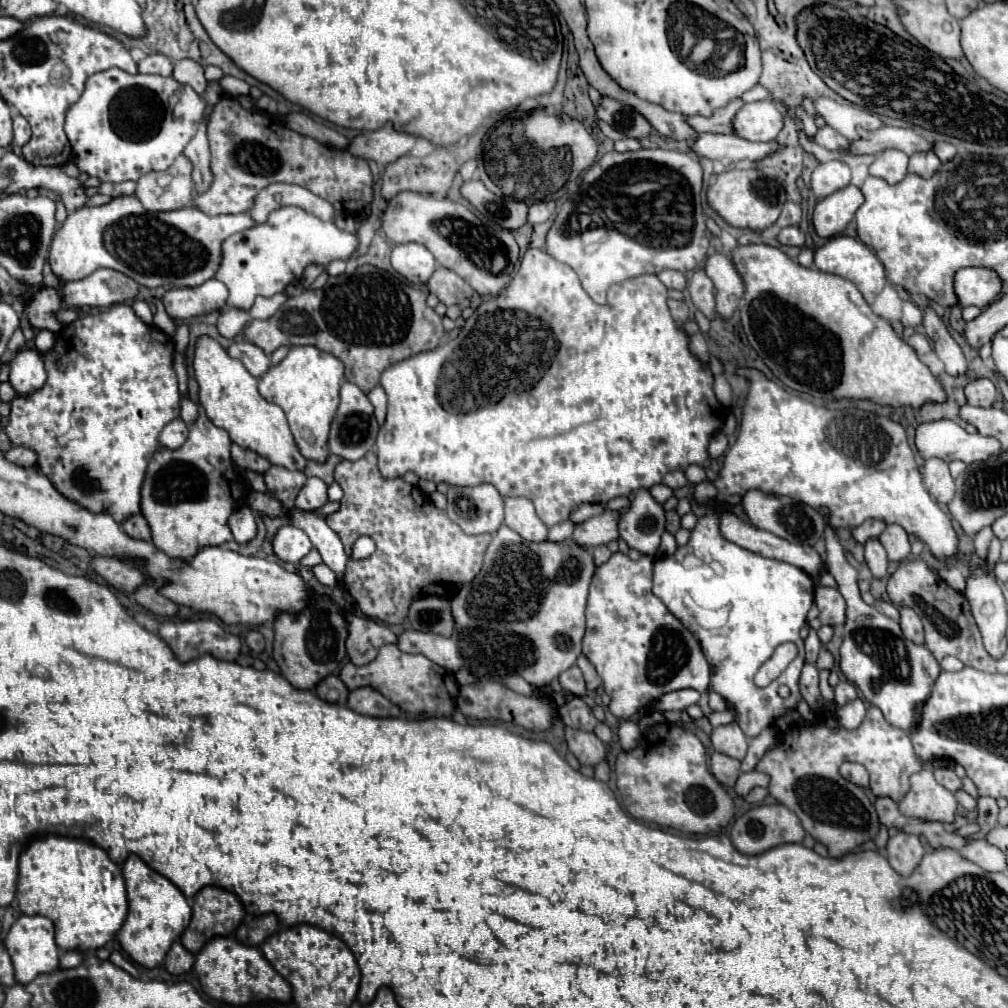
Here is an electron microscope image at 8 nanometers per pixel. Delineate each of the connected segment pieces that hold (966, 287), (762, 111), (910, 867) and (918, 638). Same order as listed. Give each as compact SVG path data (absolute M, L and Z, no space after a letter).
M964 268L956 274L954 290L962 308L970 304L986 308L1000 296L1002 286L1000 276L996 276L996 270L992 268Z
M772 100L744 104L734 118L736 134L752 142L768 142L780 134L784 116Z
M898 832L894 838L890 838L886 846L886 858L890 866L904 878L916 870L924 852L926 850L920 844L920 838L904 832Z
M902 606L898 610L900 610L900 628L904 636L916 644L924 644L924 630L922 630L920 616L908 606Z

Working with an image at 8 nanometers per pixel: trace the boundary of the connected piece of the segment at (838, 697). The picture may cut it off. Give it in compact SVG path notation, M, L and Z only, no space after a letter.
M840 682L840 684L834 688L834 700L836 700L836 704L840 704L840 706L852 702L856 696L858 696L858 694L856 694L856 688L854 688L854 684L850 684L850 682Z

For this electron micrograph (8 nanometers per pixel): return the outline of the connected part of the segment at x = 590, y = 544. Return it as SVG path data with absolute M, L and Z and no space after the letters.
M606 510L604 514L598 514L582 524L576 524L574 528L574 540L582 548L594 548L600 544L608 544L610 540L618 538L618 518L620 512Z

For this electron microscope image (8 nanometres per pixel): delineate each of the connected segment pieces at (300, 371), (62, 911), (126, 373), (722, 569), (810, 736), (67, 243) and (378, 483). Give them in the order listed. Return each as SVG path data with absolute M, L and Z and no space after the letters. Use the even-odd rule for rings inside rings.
M296 346L280 364L272 366L258 382L260 396L264 396L268 402L278 404L286 412L294 440L308 460L324 462L328 458L326 440L330 422L338 408L338 390L342 380L344 366L336 356L322 352L316 346Z
M64 836L38 838L20 854L20 876L18 876L16 900L24 914L48 916L54 922L56 944L64 952L78 950L86 954L102 948L122 928L128 914L128 898L126 898L126 886L124 886L124 876L120 866L114 864L108 858L108 854L102 848L94 846L92 842L64 838Z
M114 304L96 316L80 316L66 324L60 334L56 334L54 348L42 354L48 374L46 384L26 398L16 396L6 424L12 446L32 448L38 454L38 472L48 476L64 498L94 514L108 512L118 524L140 514L142 482L148 460L158 450L158 434L166 424L180 416L174 340L154 342L150 332L160 332L160 328L142 322L128 304ZM72 422L80 426L84 438L68 440L62 446L58 438L72 428Z
M710 508L696 522L686 546L678 546L672 556L654 562L652 592L698 638L706 660L710 660L716 668L710 680L710 690L718 692L730 702L732 710L736 712L734 722L740 724L746 738L756 738L764 728L772 724L772 720L798 706L798 702L802 700L798 680L806 662L800 628L804 626L806 614L814 600L814 582L804 570L786 562L764 558L728 542L718 530L716 508ZM688 594L692 596L692 600L710 600L710 606L714 606L714 602L716 606L720 604L718 608L726 606L726 624L716 630L702 628L684 604L684 598ZM778 642L794 642L798 646L798 656L776 680L772 680L766 688L758 688L752 678L758 668L772 656ZM780 684L786 684L790 688L788 698L778 696Z
M874 706L866 712L862 726L856 730L840 728L838 732L832 732L820 724L790 728L784 732L784 738L780 738L780 744L756 766L758 772L770 776L770 796L796 812L804 830L816 842L824 844L832 858L842 858L844 854L854 852L864 842L874 840L880 832L872 800L866 794L862 796L862 788L846 782L838 774L842 762L860 762L866 766L874 796L892 796L894 800L900 800L906 794L908 778L924 768L914 754L910 736L900 728L892 728Z
M114 196L102 206L84 206L68 214L50 244L52 272L64 280L82 280L96 268L112 268L146 288L200 286L220 266L220 244L234 232L252 228L254 220L244 214L206 216L198 208L172 212L148 212L136 196Z
M368 452L356 462L342 460L334 470L334 480L342 486L344 498L340 500L340 508L326 516L326 520L340 536L348 556L358 536L370 536L376 542L376 552L364 560L350 558L344 574L348 592L368 618L384 624L404 624L408 608L416 598L434 594L452 600L480 572L492 536L464 534L416 486L406 484L402 478L382 478L374 452Z

